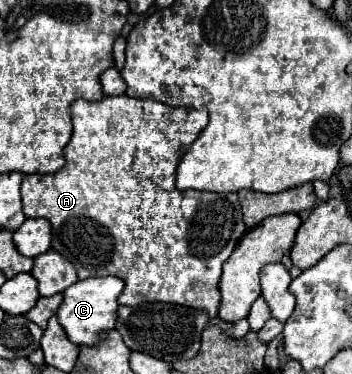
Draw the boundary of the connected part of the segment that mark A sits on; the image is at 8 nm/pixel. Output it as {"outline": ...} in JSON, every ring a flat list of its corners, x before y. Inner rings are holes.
{"outline":[[127,95,119,97,105,97,103,101,85,101,77,99,71,105,71,115,73,115,73,137,65,147,65,167,53,175,25,175,21,184,21,198,23,213,27,217,45,217,51,221,53,227,53,241,51,247,67,257,75,269,79,279,87,277,97,277,97,275,115,275,125,281,125,289,118,297,119,305,139,305,143,301,163,301,163,303,177,303,177,305,187,305,193,309,205,309,209,317,215,317,219,311,219,289,217,281,221,277,221,265,229,259,229,253,237,247,241,241,243,233,247,231,243,217,241,217,241,205,237,199,237,193,207,193,207,191,179,191,175,187,175,171,181,161,181,157,187,153,191,143,199,137,199,133,207,125,207,109,185,109,185,107,169,107,165,103,153,101,153,99,133,99]]}

